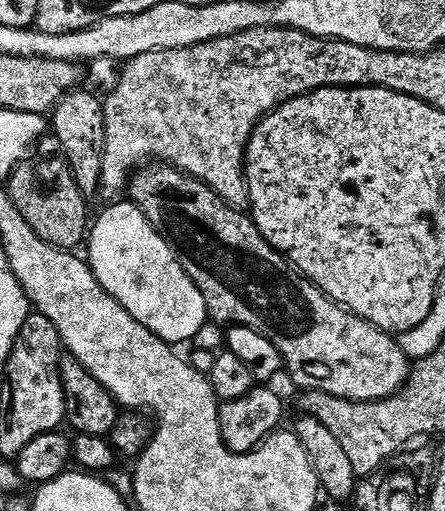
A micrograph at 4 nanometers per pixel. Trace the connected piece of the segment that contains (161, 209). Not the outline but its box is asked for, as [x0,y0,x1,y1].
[126,164,410,402]

